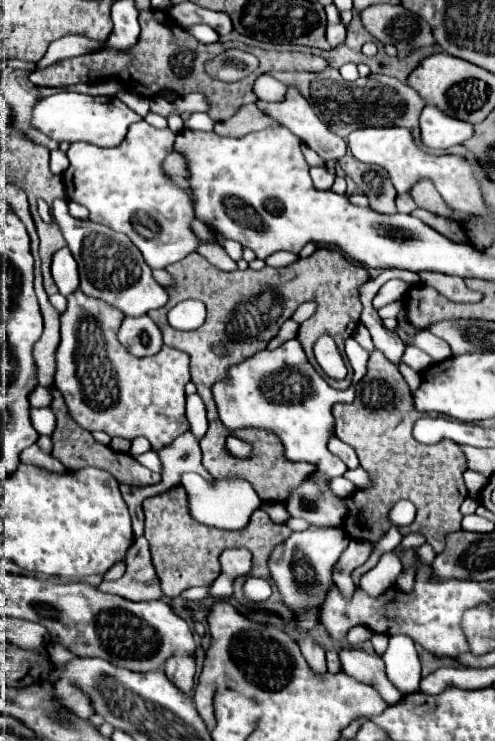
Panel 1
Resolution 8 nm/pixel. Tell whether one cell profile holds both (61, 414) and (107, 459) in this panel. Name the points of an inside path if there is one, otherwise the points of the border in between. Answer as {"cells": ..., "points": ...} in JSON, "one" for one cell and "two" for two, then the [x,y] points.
{"cells":"one","points":[[75,442]]}

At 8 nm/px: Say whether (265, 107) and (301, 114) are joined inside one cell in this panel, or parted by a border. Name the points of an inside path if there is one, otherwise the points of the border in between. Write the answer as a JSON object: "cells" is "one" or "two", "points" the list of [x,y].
{"cells":"one","points":[[283,112]]}

